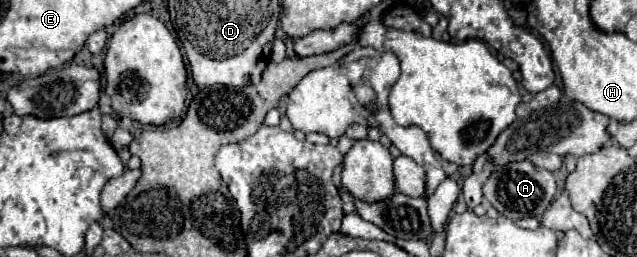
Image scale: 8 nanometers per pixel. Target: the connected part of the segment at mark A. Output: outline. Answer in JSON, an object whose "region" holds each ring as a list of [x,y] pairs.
{"region":[[[530,161],[520,163],[508,163],[498,167],[484,185],[484,197],[498,209],[498,213],[506,215],[508,219],[524,219],[524,217],[536,217],[540,219],[546,207],[552,203],[552,197],[556,193],[556,179],[550,171],[540,169],[532,165]]]}

